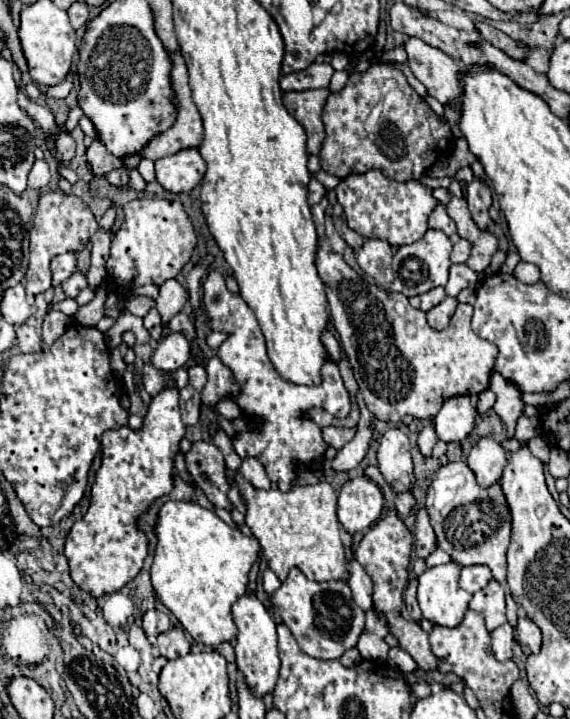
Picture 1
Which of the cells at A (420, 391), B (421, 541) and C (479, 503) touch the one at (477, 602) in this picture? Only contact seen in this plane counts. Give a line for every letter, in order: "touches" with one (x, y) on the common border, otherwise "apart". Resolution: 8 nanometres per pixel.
A: apart
B: apart
C: touches (498, 582)

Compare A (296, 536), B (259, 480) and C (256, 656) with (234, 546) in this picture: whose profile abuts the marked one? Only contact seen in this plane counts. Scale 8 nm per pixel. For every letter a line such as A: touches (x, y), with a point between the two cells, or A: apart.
A: touches (260, 546)
B: apart
C: touches (233, 617)

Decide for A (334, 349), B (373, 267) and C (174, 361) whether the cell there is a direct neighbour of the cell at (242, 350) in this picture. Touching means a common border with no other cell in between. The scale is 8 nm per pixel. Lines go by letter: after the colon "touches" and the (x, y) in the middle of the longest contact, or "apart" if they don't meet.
A: touches (332, 360)
B: apart
C: apart

